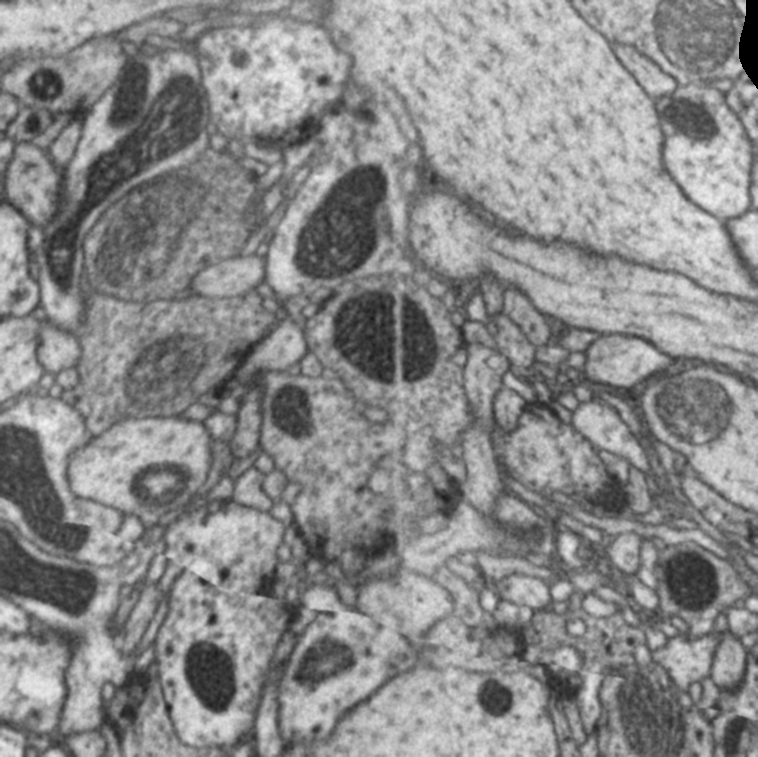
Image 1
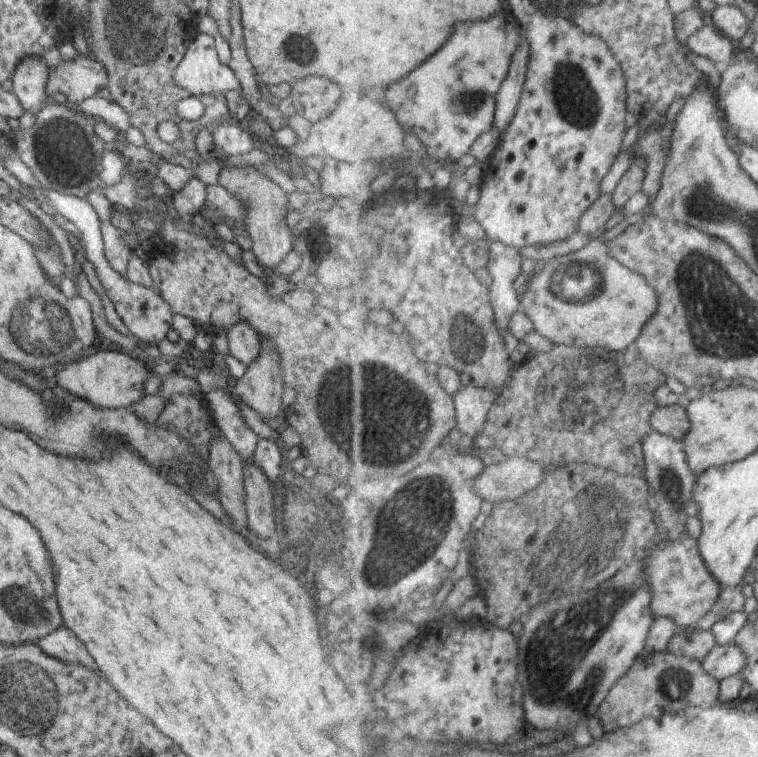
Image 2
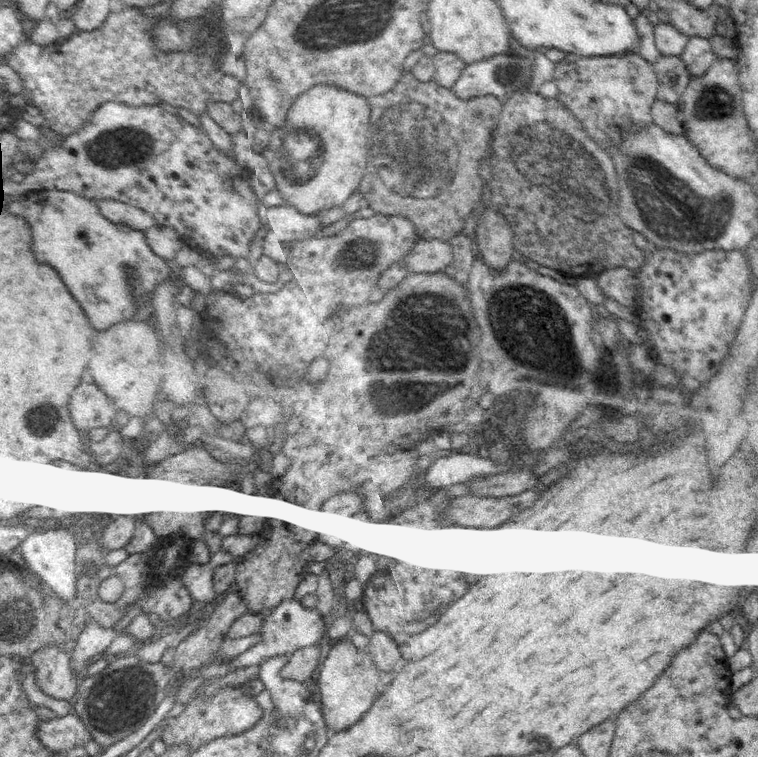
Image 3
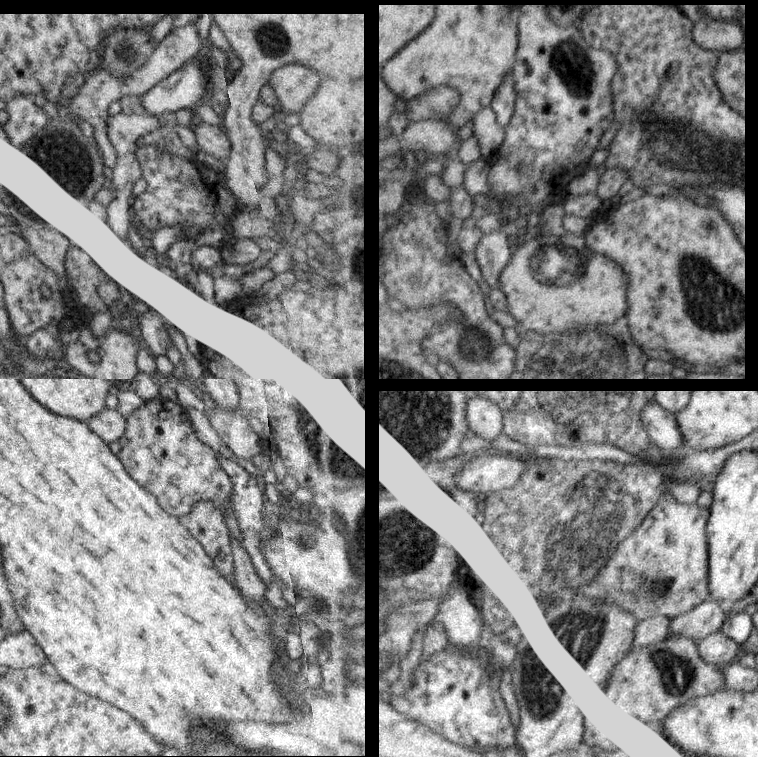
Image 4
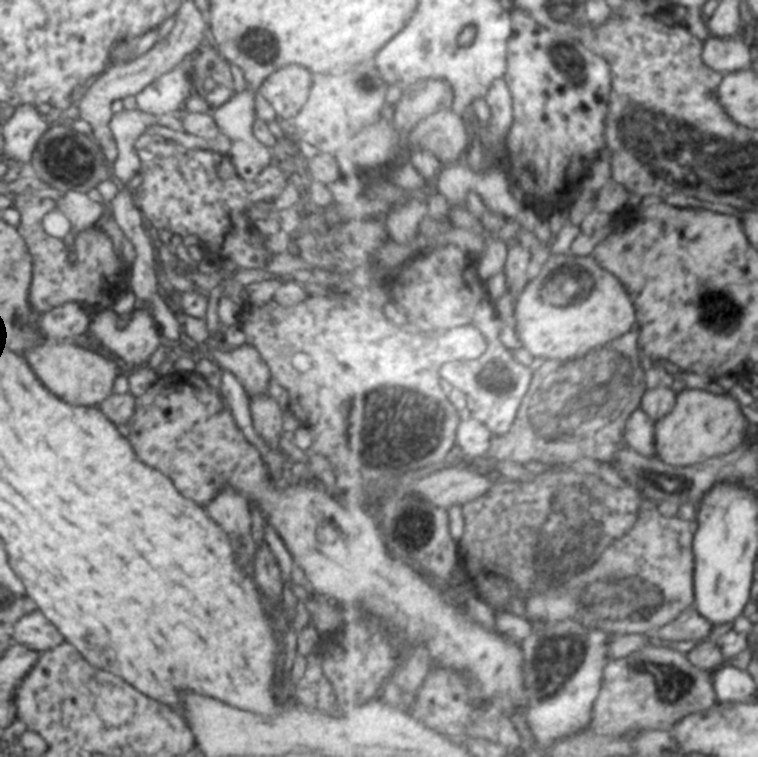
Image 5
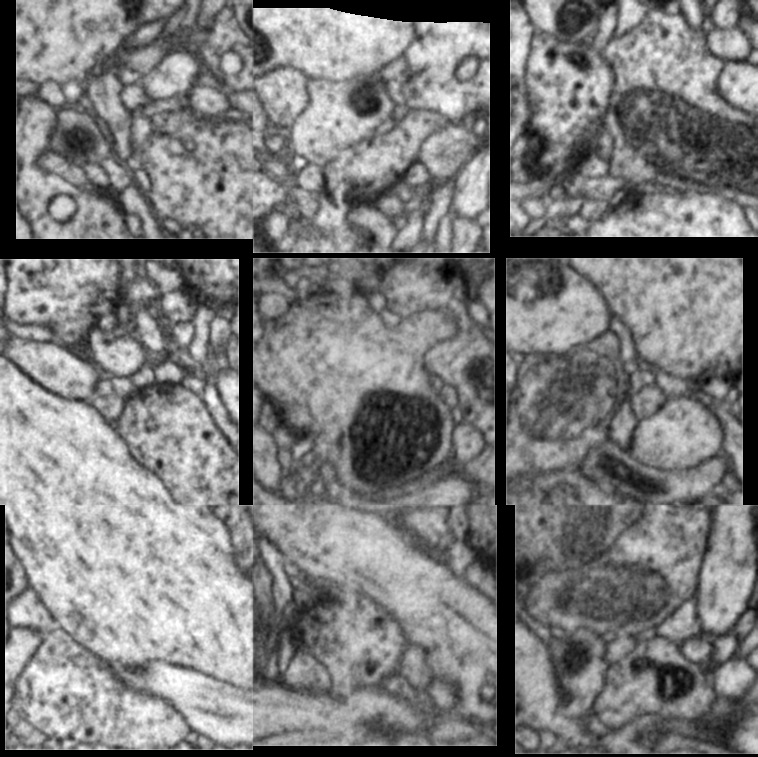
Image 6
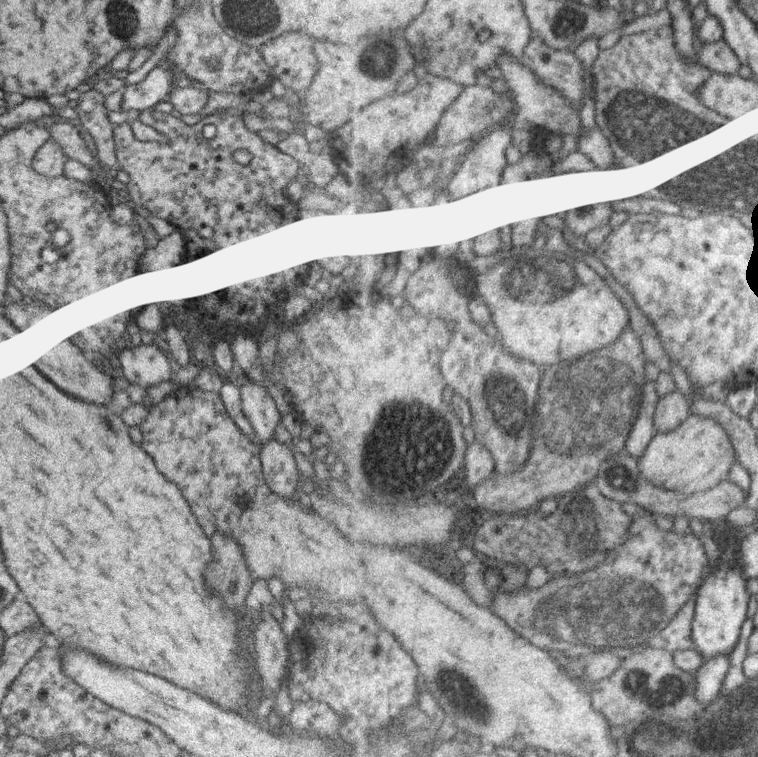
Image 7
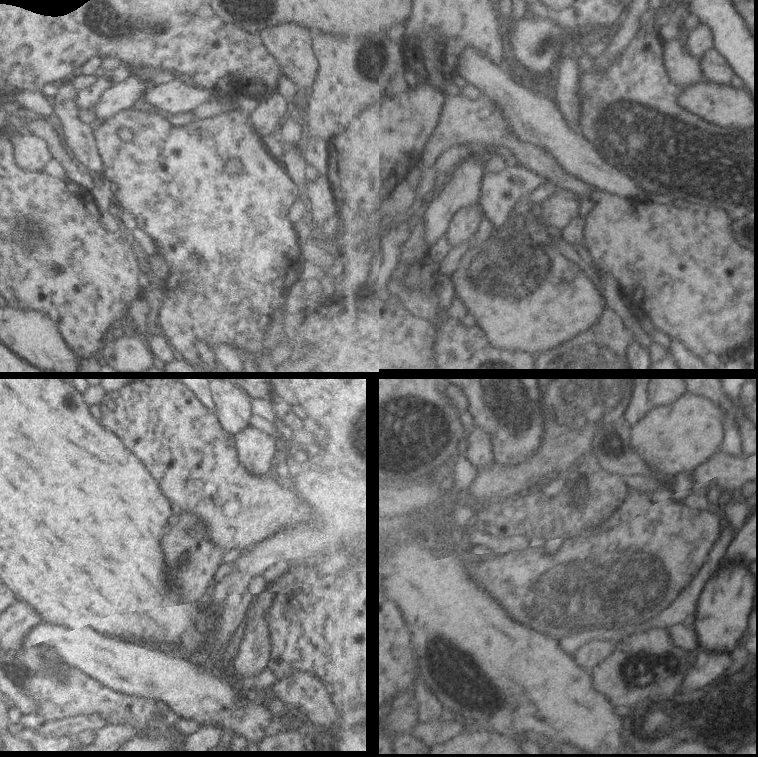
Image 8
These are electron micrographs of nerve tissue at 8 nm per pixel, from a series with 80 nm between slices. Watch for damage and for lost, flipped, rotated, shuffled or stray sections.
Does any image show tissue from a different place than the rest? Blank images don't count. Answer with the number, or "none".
none

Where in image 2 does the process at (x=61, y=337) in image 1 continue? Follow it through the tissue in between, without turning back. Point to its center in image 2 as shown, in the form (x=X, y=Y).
(x=673, y=422)

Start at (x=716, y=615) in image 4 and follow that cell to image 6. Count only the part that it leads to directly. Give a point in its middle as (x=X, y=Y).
(x=684, y=625)

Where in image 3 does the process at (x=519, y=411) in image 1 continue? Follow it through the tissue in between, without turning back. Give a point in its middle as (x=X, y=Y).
(x=340, y=508)

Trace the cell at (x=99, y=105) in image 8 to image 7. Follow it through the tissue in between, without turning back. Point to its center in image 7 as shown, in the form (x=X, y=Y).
(x=157, y=86)

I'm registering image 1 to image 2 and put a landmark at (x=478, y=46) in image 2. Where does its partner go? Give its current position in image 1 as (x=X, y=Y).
(x=314, y=721)

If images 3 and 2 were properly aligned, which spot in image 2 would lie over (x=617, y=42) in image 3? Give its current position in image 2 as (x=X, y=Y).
(x=715, y=581)

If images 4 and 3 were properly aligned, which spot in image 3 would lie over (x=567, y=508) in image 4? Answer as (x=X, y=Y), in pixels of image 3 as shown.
(x=539, y=185)

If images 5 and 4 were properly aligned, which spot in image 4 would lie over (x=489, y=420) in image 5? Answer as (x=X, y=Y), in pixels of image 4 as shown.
(x=499, y=404)

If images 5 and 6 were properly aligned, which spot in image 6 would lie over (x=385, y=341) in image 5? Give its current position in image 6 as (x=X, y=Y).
(x=367, y=337)

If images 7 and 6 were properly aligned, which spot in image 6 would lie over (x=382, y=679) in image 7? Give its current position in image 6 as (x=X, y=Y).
(x=371, y=647)

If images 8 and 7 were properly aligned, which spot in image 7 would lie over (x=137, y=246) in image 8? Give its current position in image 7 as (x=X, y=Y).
(x=146, y=230)

